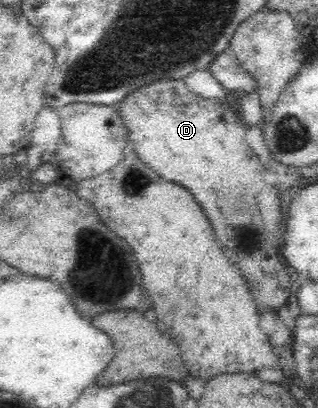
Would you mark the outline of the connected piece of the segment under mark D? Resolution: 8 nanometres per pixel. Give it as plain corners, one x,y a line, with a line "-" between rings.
162,79
154,80
136,90
132,90
122,102
116,106
116,110
120,113
126,129
128,129
127,140
133,143
134,152
140,157
142,163
148,165
148,167
154,169
161,177
164,176
166,180
172,180
182,186
186,186
190,193
194,194
194,198
200,202
204,214
208,216
208,220
212,220
212,226
216,230
216,238
224,250
224,254
228,254
230,262
236,264
236,268
243,276
243,280
254,286
252,288
252,296
254,300
258,302
258,312
262,314
264,310
270,310
277,314
282,306
287,305
290,294
290,276
284,268
284,262
278,260
278,248
280,248
280,222
282,222
282,212
280,212
280,202
276,202
276,186
268,185
262,178
264,174
264,168
258,161
258,156
254,153
254,150
248,145
248,134
245,133
245,122
241,120
241,117
237,114
236,110
231,110
229,107
223,106
217,99
204,98
199,94
193,93
184,82
184,79

